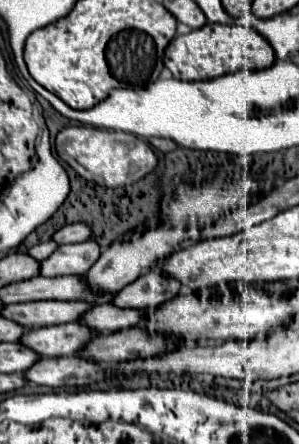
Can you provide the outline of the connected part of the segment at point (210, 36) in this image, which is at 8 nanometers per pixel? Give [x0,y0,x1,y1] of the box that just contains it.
[164,24,276,80]

